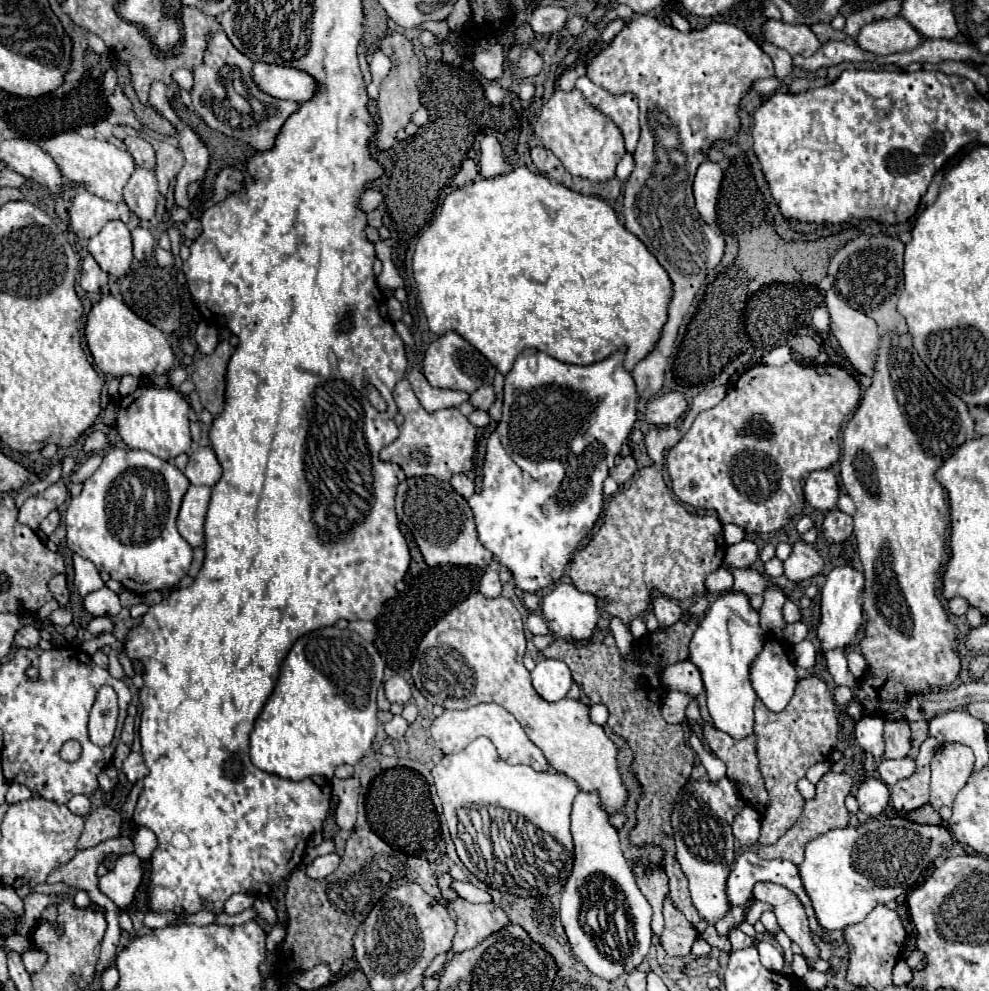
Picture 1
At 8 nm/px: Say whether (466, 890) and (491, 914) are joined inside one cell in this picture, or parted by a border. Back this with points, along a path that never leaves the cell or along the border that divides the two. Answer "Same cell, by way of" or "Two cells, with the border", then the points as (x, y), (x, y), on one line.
Two cells, with the border (454, 880), (452, 888), (463, 899), (486, 903), (492, 902)

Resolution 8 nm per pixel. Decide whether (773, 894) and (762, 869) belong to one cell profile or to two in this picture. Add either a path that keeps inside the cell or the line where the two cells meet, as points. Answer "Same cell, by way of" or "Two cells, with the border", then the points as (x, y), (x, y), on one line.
Two cells, with the border (752, 899), (753, 889), (757, 883), (771, 882), (784, 885), (795, 893), (803, 904), (812, 934)

